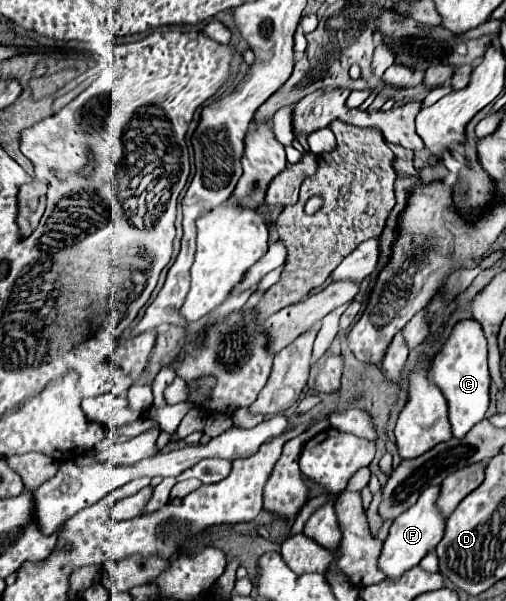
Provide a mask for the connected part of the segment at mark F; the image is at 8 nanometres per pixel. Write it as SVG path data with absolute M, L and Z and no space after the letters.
M428 486L426 490L422 490L418 502L392 522L388 538L384 540L384 546L378 558L378 568L386 574L388 580L402 578L406 570L418 566L418 562L426 556L426 552L440 542L444 534L444 516L436 508L436 498L438 498L438 486Z

